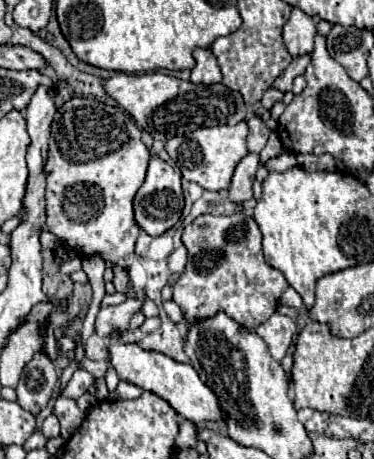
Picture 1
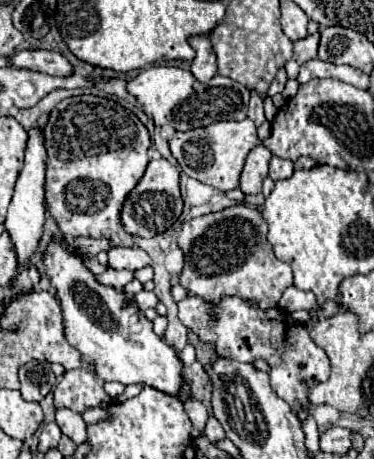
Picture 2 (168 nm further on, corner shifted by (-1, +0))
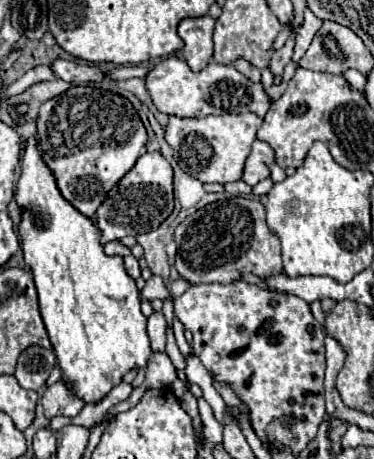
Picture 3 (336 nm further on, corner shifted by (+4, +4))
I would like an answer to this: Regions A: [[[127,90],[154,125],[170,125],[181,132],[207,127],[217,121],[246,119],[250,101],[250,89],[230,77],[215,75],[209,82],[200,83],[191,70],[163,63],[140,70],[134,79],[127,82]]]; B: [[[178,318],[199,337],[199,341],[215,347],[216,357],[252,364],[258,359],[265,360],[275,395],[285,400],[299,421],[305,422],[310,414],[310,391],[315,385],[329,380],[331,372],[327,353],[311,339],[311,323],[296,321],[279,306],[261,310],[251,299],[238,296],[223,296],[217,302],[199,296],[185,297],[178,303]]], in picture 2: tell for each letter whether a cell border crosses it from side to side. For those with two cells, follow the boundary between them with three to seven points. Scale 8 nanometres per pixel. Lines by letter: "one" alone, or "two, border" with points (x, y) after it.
A: one
B: one

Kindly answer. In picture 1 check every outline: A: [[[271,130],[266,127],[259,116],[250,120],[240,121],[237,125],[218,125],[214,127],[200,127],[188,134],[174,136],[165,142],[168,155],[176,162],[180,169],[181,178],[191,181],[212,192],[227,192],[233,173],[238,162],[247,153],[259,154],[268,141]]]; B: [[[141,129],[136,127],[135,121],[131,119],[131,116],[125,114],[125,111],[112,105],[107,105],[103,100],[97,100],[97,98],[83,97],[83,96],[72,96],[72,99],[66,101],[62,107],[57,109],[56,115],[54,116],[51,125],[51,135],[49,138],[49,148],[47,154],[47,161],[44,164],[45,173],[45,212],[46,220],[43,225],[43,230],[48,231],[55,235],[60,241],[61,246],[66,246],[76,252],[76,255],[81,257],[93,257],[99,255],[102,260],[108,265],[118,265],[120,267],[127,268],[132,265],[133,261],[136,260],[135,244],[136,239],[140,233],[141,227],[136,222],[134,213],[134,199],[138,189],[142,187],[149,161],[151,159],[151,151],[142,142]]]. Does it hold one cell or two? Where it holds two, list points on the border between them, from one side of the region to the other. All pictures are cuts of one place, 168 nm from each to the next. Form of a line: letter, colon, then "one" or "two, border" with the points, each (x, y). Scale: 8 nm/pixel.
A: two, border (247, 122), (246, 149), (249, 152)
B: one

